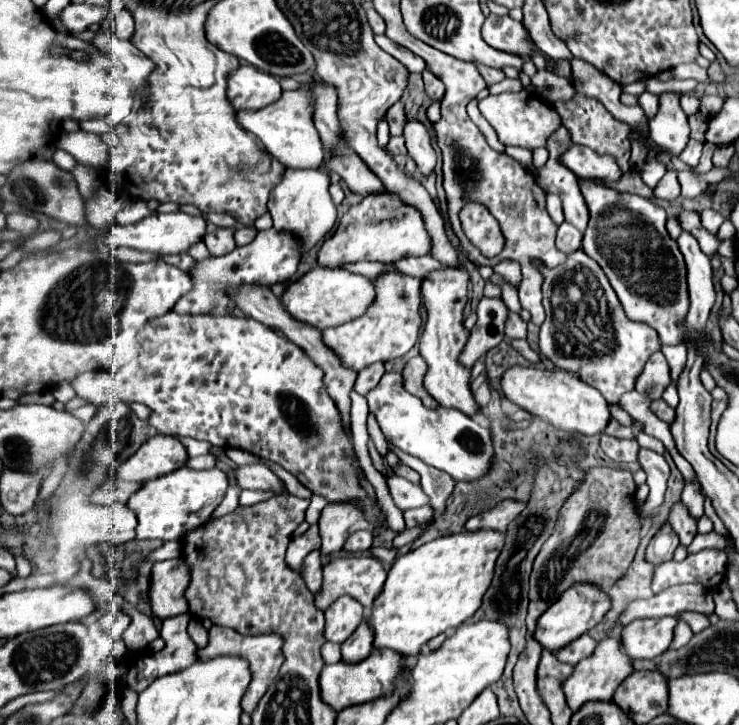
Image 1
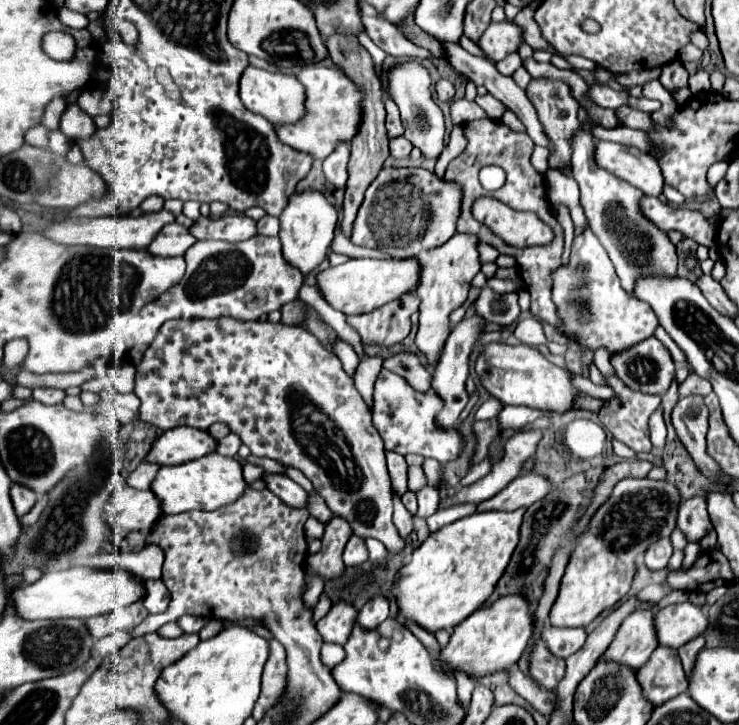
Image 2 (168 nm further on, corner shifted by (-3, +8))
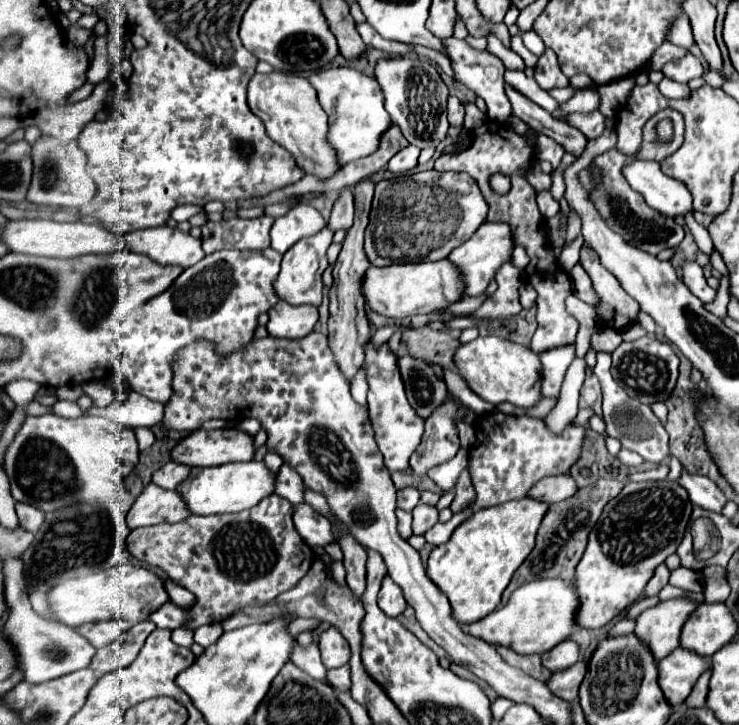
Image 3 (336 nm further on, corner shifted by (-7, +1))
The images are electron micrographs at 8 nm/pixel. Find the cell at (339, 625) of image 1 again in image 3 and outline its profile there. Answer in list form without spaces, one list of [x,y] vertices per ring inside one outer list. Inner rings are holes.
[[[329,627],[321,633],[319,649],[321,649],[321,661],[327,669],[341,667],[351,657],[349,643],[347,643],[347,639],[343,639],[343,635],[341,635],[341,631],[337,631],[337,627]]]

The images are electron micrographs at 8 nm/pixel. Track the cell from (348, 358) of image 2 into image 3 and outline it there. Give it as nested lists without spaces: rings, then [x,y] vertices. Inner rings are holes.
[[[323,227],[319,233],[305,237],[301,241],[297,241],[285,255],[281,261],[281,273],[277,277],[275,289],[281,295],[283,301],[291,303],[291,305],[313,305],[319,307],[321,305],[321,293],[323,293],[323,283],[321,283],[321,273],[327,269],[327,249],[333,243],[333,231],[329,227]]]

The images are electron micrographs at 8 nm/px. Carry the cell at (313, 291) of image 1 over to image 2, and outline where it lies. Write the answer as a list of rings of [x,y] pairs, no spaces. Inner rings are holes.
[[[347,260],[341,266],[327,268],[317,276],[317,286],[321,288],[325,300],[343,314],[367,314],[375,308],[381,308],[387,302],[399,300],[401,296],[415,292],[419,284],[419,260]]]

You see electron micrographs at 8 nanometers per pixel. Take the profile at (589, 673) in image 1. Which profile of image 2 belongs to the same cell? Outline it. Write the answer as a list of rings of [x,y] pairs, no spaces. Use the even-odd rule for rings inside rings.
[[[639,608],[637,612],[631,612],[623,620],[603,658],[629,664],[631,668],[641,668],[659,646],[657,632],[653,628],[655,614],[657,608]]]

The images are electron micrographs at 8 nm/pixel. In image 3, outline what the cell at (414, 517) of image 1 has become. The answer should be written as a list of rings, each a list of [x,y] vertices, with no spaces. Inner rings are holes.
[[[405,487],[397,491],[397,507],[403,511],[413,511],[413,507],[419,503],[419,491],[413,487]]]

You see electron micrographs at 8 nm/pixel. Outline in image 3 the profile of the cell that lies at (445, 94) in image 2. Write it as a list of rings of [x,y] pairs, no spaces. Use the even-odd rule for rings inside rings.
[[[449,96],[447,103],[447,118],[449,125],[459,127],[464,122],[465,109],[463,103],[455,96]]]

